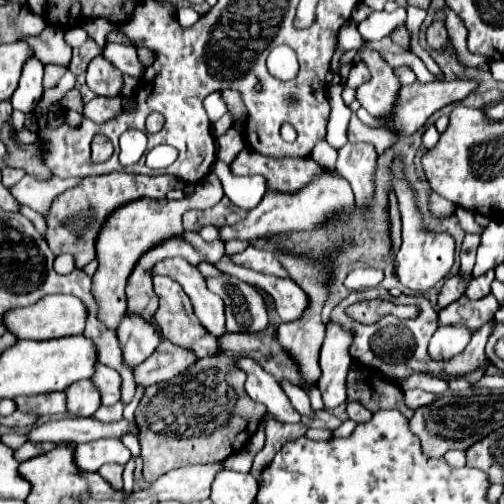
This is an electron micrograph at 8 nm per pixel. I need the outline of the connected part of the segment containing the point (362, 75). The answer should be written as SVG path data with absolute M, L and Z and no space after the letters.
M354 63L353 67L350 70L346 86L350 88L356 88L360 86L362 82L368 80L368 68L365 63Z

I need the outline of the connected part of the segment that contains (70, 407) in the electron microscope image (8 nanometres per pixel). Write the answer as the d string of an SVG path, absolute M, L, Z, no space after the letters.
M92 380L74 382L64 390L66 394L66 410L72 416L92 416L100 406L100 394L92 386Z

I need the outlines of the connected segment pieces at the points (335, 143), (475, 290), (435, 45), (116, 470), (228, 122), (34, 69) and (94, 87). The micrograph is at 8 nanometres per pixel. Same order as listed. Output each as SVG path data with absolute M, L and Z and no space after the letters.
M328 84L328 100L332 106L332 114L330 114L330 122L328 122L328 130L326 130L326 142L336 150L348 142L346 128L348 128L348 122L352 116L348 106L342 102L340 94L342 94L340 84L332 84L332 86Z
M488 270L486 274L482 274L480 278L474 278L468 288L466 288L466 296L470 300L478 300L478 298L484 298L490 294L490 284L494 280L494 270Z
M440 20L432 22L428 28L426 28L426 40L428 40L428 46L432 50L440 50L444 52L444 46L446 46L446 32L444 32L444 24Z
M104 464L104 466L98 470L98 474L100 474L102 478L106 478L108 484L110 484L114 490L120 490L120 488L122 488L122 470L124 470L124 466Z
M230 113L225 114L212 125L213 133L215 136L223 135L233 124L233 118Z
M32 56L24 62L20 84L12 94L12 106L16 110L28 114L36 108L36 104L42 98L42 74L44 74L44 64L38 58Z
M96 56L88 66L86 82L94 94L116 96L122 86L122 74L108 60L104 60L102 56Z

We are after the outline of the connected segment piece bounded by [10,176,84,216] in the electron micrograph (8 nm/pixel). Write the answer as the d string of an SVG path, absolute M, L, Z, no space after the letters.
M24 176L14 188L10 188L10 192L14 194L14 198L24 204L24 206L30 206L32 210L36 210L38 214L42 216L48 216L48 210L52 206L52 200L64 192L66 188L72 188L76 184L80 184L84 178L82 176L76 176L76 178L56 178L52 176L50 180L34 180L30 176Z

